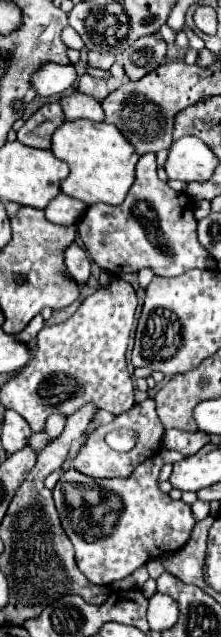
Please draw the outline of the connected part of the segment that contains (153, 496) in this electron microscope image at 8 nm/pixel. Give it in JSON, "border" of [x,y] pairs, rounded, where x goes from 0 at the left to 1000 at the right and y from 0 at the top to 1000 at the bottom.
{"border":[[[701,714],[674,724],[638,727],[566,752],[548,752],[548,749],[430,752],[330,733],[276,743],[276,752],[258,755],[258,761],[240,768],[249,796],[276,812],[276,824],[339,859],[348,887],[412,915],[493,918],[511,912],[538,912],[538,909],[593,903],[620,890],[638,890],[674,878],[729,874],[747,868],[783,868],[855,849],[864,830],[882,824],[864,796],[837,793],[828,786],[783,786],[756,774],[738,774],[710,765],[710,749],[719,749],[729,733],[738,733],[738,724],[719,714]]]}

